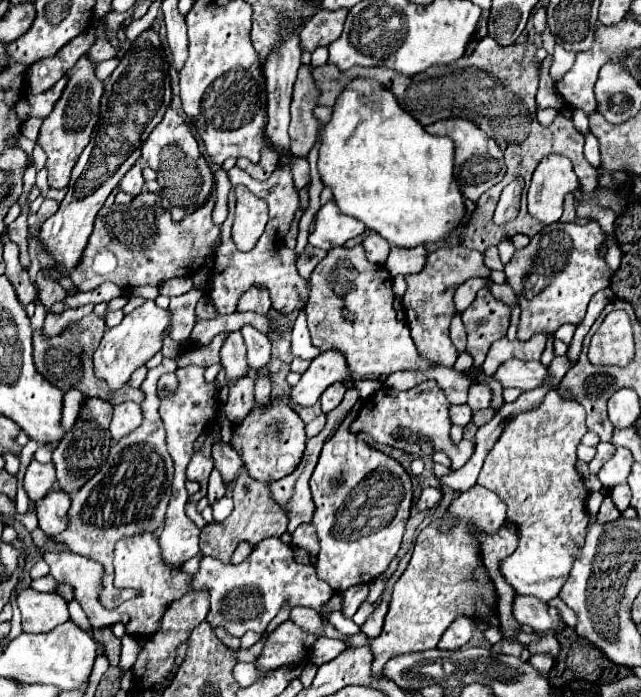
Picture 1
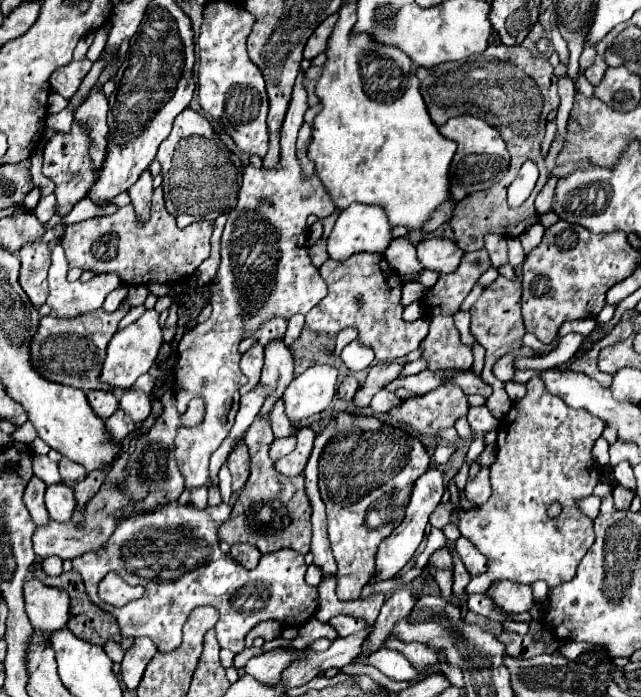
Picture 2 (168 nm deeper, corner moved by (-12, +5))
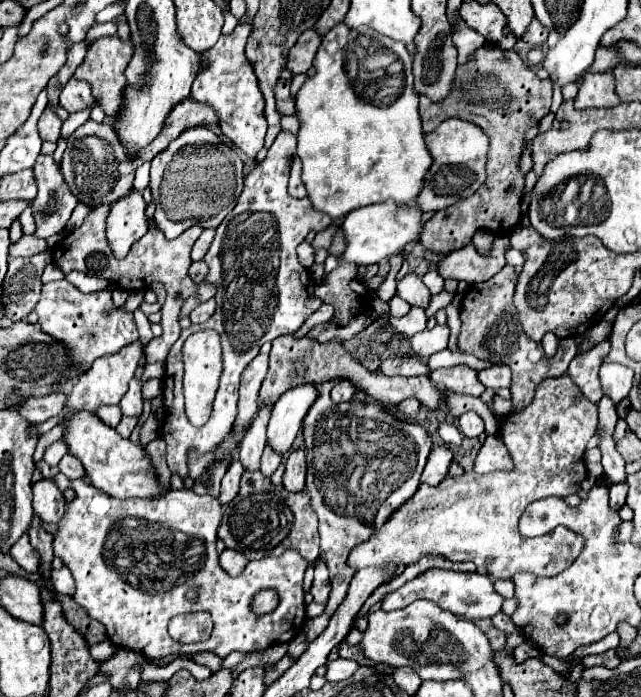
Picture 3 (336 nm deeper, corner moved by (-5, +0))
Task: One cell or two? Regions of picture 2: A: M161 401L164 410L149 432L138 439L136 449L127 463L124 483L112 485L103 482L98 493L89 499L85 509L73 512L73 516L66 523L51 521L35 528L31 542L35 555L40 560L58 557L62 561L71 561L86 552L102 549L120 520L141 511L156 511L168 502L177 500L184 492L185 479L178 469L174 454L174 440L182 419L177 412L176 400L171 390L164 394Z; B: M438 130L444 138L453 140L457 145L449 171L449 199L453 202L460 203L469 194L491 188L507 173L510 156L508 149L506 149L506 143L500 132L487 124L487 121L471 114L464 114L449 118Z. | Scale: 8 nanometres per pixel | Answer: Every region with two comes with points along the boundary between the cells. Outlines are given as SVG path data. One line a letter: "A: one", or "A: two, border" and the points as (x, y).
A: one
B: one

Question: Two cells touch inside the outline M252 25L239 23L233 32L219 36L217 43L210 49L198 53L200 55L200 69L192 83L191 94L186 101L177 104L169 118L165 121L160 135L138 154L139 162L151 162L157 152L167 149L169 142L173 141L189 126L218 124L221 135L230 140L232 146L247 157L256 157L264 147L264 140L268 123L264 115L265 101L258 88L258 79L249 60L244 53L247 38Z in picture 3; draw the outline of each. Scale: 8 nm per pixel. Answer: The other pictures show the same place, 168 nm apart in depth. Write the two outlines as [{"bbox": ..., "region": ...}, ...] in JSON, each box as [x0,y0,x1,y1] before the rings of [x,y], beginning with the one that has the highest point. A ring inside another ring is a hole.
[{"bbox":[190,22,268,157],"region":[[[249,22],[246,24],[239,23],[233,28],[232,33],[220,35],[213,47],[198,53],[200,55],[200,69],[197,76],[194,77],[190,96],[193,100],[213,108],[218,118],[219,129],[221,129],[220,134],[228,138],[232,146],[245,153],[247,157],[256,157],[257,153],[264,147],[268,123],[264,115],[265,101],[261,90],[258,88],[258,79],[244,53],[251,30],[252,25]]]},{"bbox":[138,96,218,162],"region":[[[189,96],[186,101],[181,101],[172,109],[169,118],[165,121],[165,128],[148,147],[142,149],[142,152],[138,154],[138,161],[151,162],[157,152],[167,149],[169,142],[189,126],[209,125],[210,123],[218,124],[218,118],[213,108],[210,108],[210,105],[199,103]]]}]

